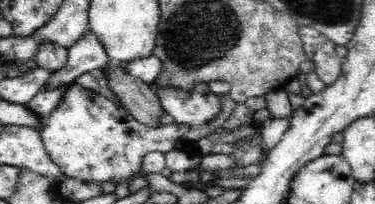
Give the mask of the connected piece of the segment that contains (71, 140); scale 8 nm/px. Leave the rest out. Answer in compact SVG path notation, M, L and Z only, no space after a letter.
M73 83L60 98L59 104L51 111L46 118L45 125L39 128L39 135L42 136L47 155L51 161L61 167L61 172L67 177L73 177L81 181L93 182L101 185L107 180L127 183L139 174L143 156L147 152L169 152L185 136L190 126L186 124L171 123L157 128L145 126L135 120L135 117L120 103L115 103L99 92L84 88L78 83Z

